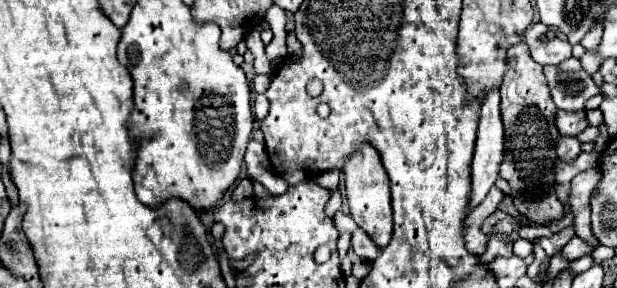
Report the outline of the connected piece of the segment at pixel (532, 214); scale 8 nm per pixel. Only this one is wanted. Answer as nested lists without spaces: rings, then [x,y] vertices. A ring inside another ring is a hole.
[[[555,193],[545,197],[545,201],[537,201],[537,205],[517,205],[515,207],[527,215],[527,219],[537,221],[539,225],[551,225],[551,221],[559,221],[565,213],[563,203],[557,199]]]

